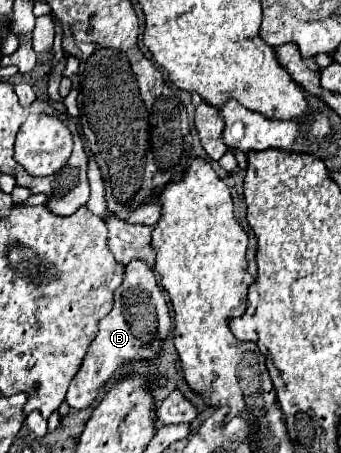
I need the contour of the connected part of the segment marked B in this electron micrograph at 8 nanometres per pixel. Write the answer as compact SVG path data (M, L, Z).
M131 261L125 269L123 283L115 291L115 303L111 313L101 319L99 323L99 335L91 343L85 363L75 375L75 379L69 385L65 401L73 409L87 409L97 399L99 389L115 377L115 373L133 363L133 361L153 361L159 357L159 351L163 347L161 341L165 341L173 331L173 321L169 315L169 307L165 303L165 297L157 285L155 273L147 267L143 261Z

